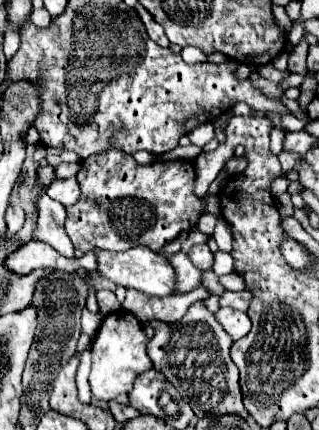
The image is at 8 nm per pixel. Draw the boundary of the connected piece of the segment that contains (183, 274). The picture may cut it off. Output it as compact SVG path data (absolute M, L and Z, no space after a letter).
M162 248L158 251L158 254L167 257L175 269L176 286L174 293L185 294L200 286L202 271L192 265L186 253L179 251L175 254L168 255L165 253L164 248Z

